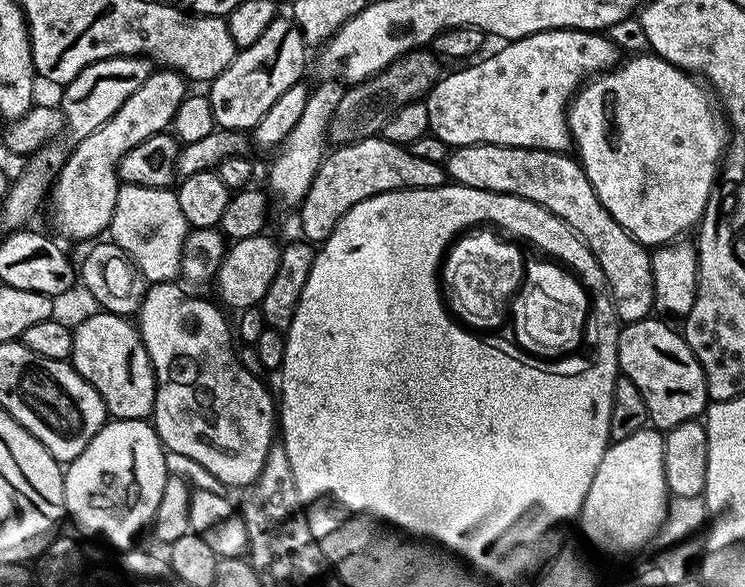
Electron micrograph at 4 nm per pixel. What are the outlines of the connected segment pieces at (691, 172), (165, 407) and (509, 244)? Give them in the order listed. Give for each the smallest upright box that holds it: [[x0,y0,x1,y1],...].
[[568,55,728,250],[136,282,278,490],[438,222,526,330]]

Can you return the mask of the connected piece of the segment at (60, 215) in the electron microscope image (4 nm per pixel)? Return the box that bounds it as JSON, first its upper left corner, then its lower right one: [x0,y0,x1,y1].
[50,118,134,240]

